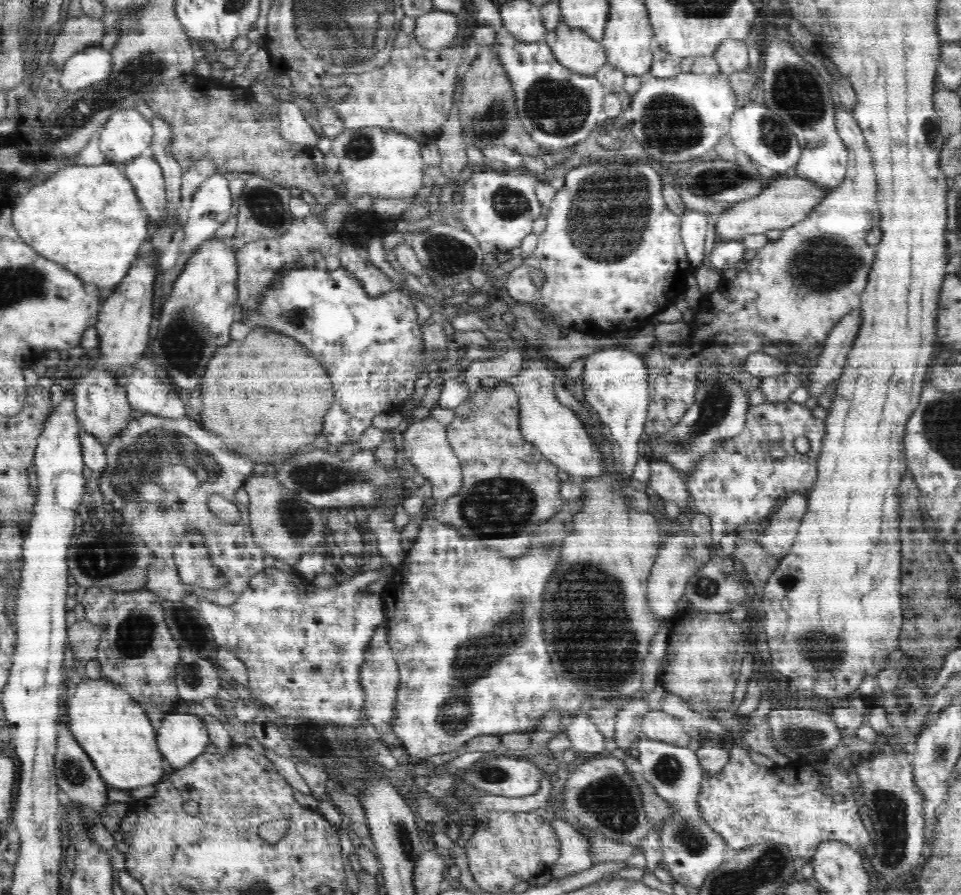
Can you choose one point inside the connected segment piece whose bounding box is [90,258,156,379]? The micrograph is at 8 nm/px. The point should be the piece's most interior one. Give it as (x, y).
(124, 319)

